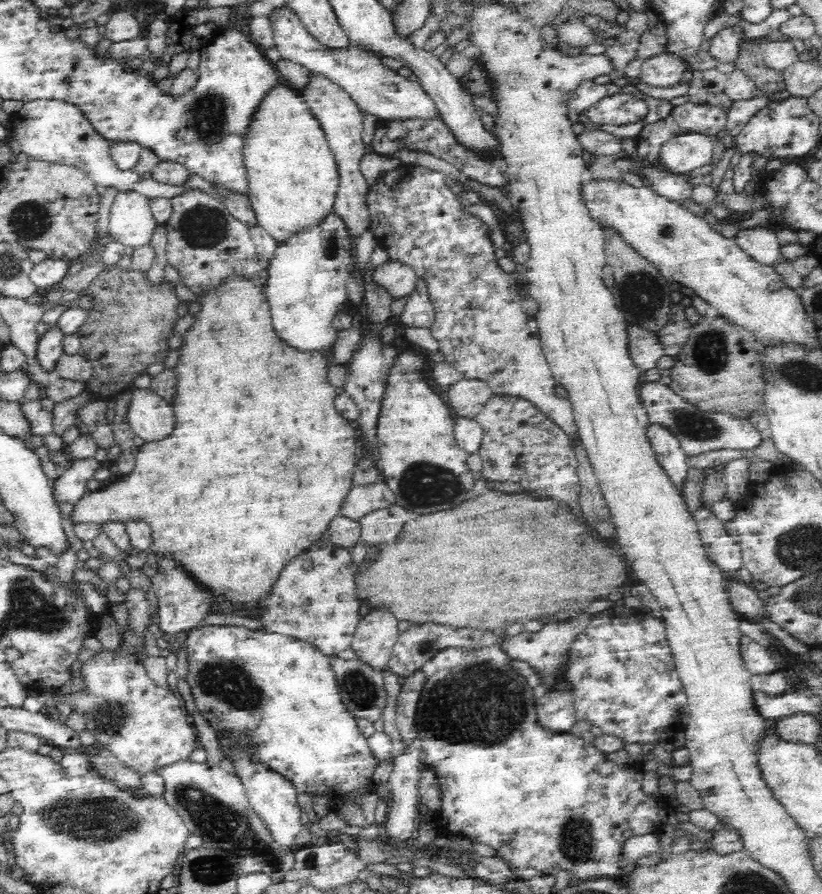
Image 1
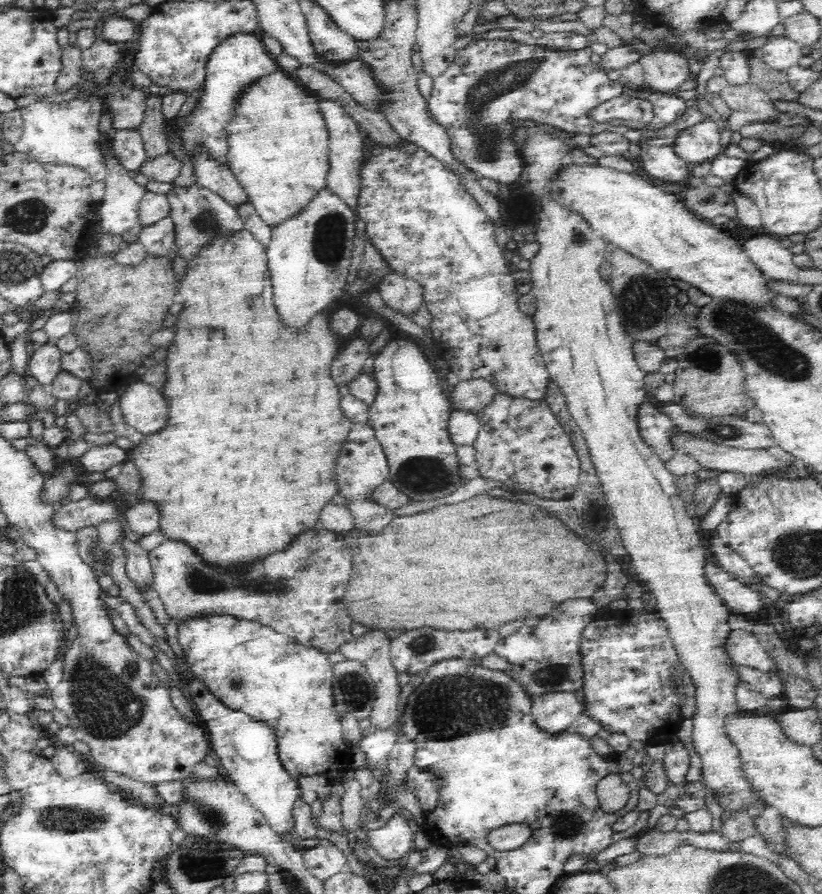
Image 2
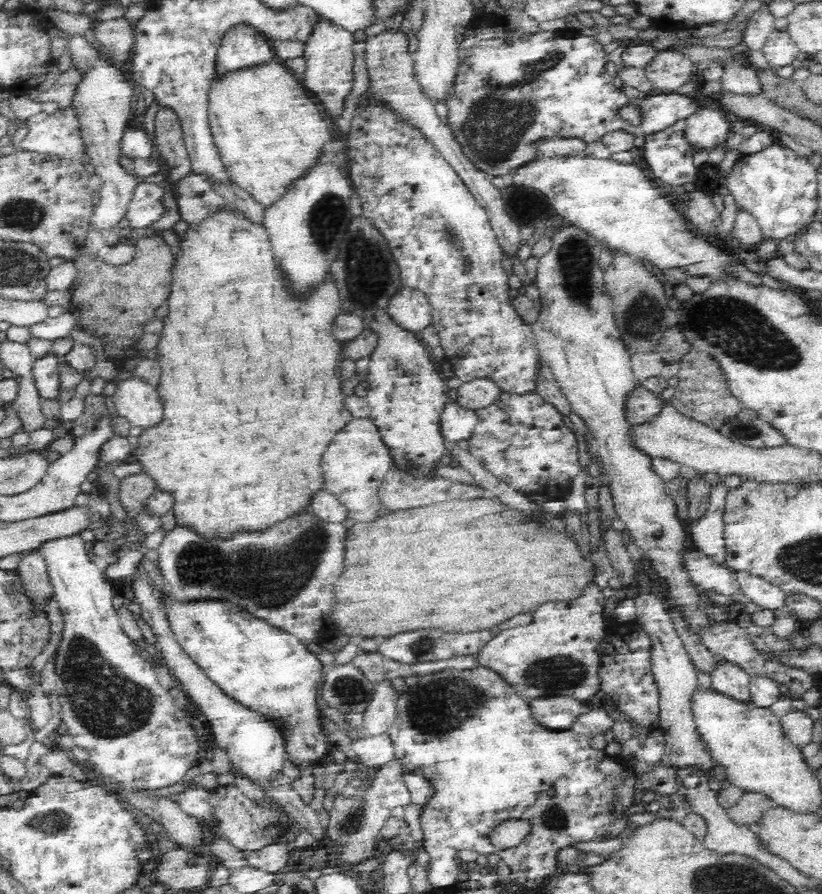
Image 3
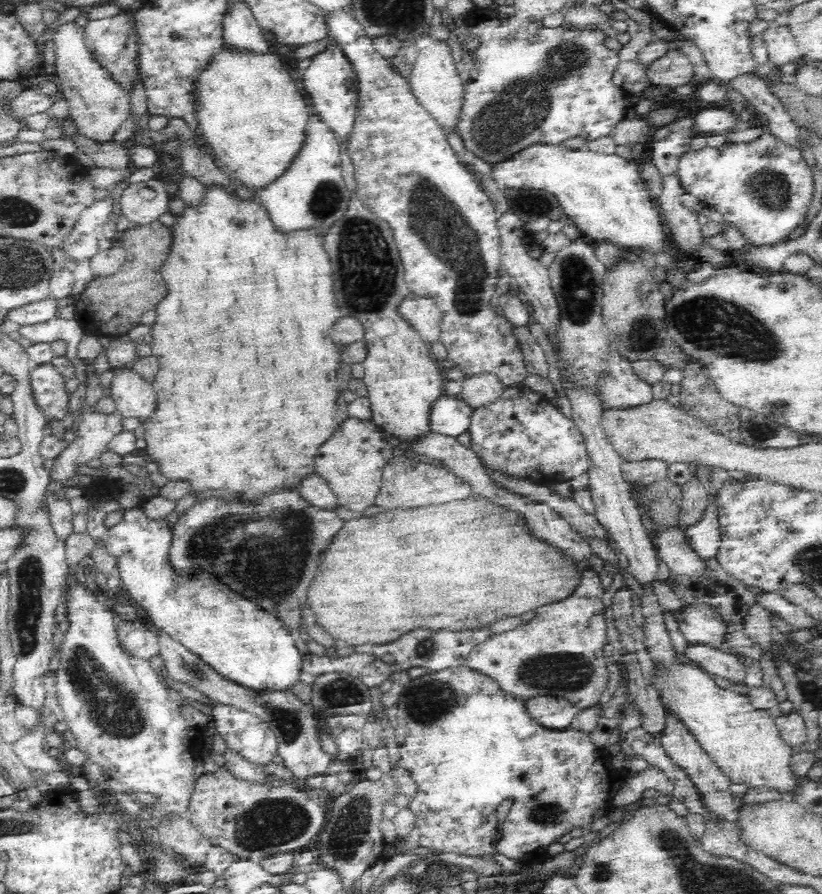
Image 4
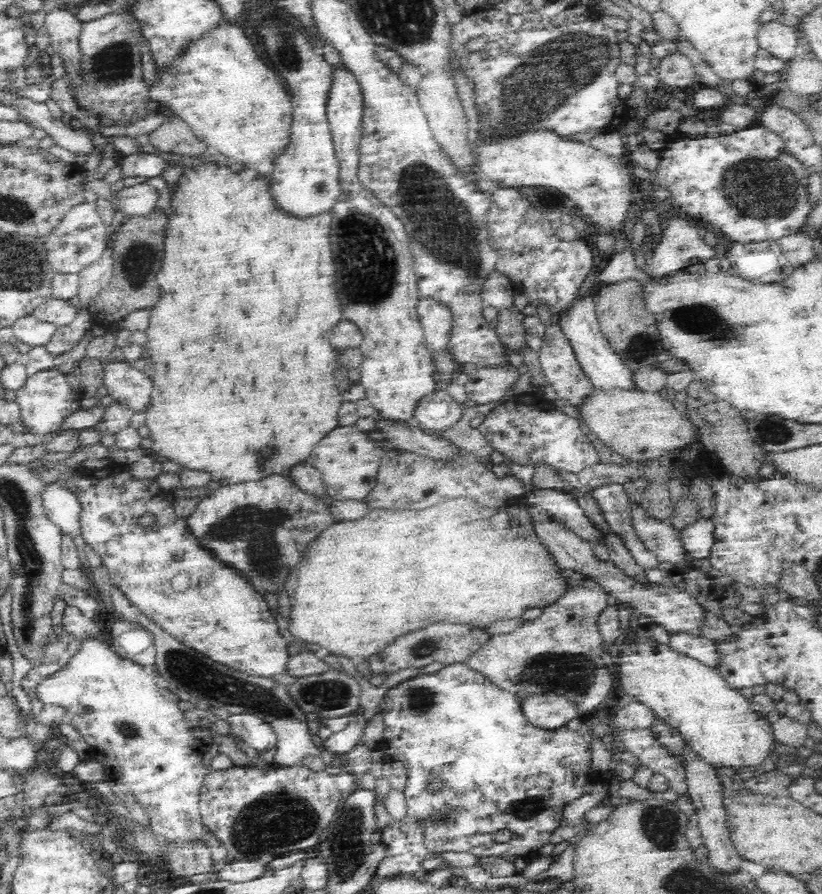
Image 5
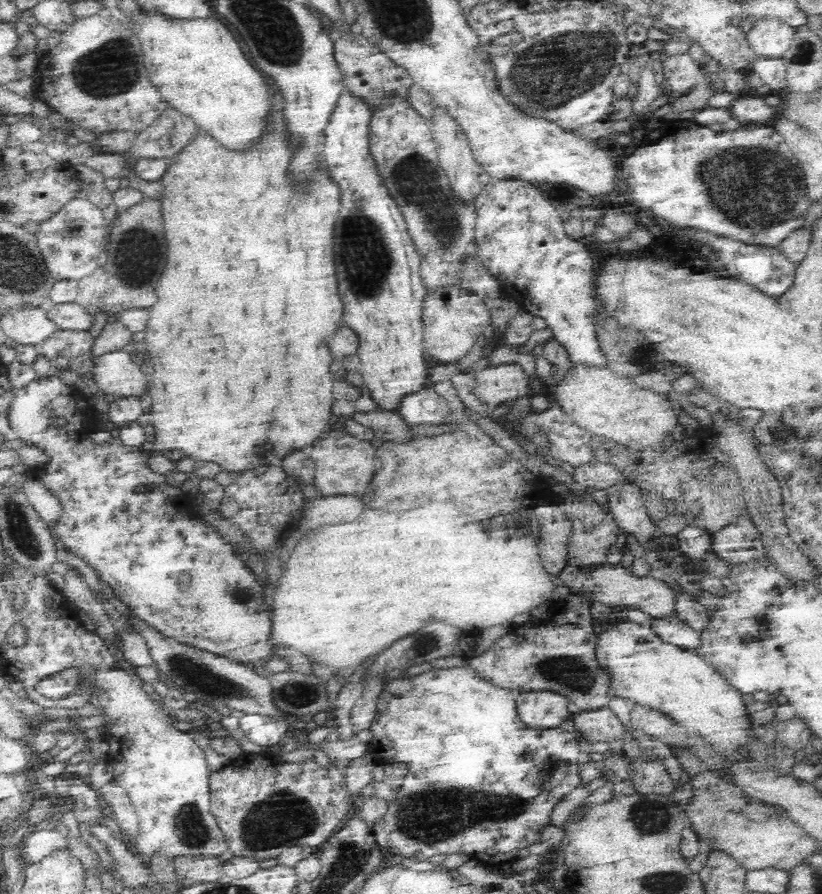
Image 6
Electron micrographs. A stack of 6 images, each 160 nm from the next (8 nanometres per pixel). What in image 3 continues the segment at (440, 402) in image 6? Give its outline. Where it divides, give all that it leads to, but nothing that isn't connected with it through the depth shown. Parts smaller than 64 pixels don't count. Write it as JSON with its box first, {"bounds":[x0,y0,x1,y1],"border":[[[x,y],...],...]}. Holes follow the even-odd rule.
{"bounds":[439,401,478,445],"border":[[[456,401],[447,402],[439,416],[440,432],[446,445],[457,443],[472,434],[478,422],[477,411],[460,406]]]}

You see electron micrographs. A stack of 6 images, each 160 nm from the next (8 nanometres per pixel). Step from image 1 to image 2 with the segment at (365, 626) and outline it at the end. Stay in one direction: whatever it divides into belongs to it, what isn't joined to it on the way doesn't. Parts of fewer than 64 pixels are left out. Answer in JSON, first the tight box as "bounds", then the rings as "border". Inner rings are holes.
{"bounds":[338,631,401,730],"border":[[[368,631],[364,635],[353,640],[343,642],[338,648],[338,652],[344,654],[346,660],[362,663],[369,672],[369,676],[374,680],[376,686],[376,699],[369,714],[369,724],[376,730],[388,730],[396,724],[398,719],[398,700],[401,698],[401,687],[398,682],[398,671],[391,663],[389,655],[390,637],[386,631]]]}

